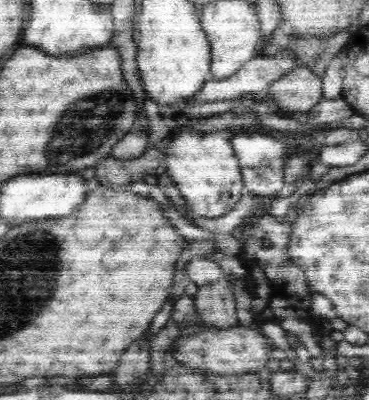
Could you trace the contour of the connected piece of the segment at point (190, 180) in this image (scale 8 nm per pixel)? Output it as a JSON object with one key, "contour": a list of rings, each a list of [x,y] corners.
{"contour":[[[232,129],[198,134],[194,130],[176,130],[167,143],[164,154],[166,174],[178,186],[178,192],[188,203],[194,217],[220,217],[235,208],[245,186],[241,163],[231,142]]]}

